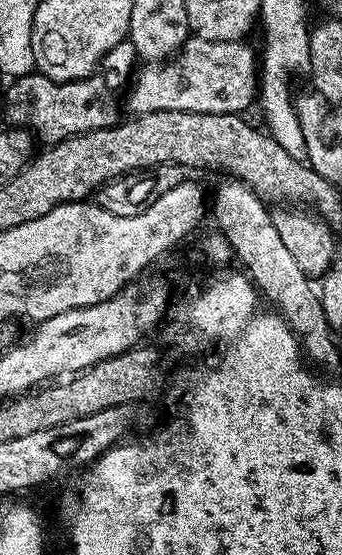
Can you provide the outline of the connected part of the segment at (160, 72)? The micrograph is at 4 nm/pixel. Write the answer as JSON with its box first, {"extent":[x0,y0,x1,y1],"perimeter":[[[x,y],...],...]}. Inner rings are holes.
{"extent":[128,35,260,114],"perimeter":[[[191,35],[177,56],[165,62],[145,63],[129,87],[128,106],[134,114],[156,111],[192,111],[201,114],[243,113],[257,93],[260,66],[257,53],[245,41],[204,40]]]}

